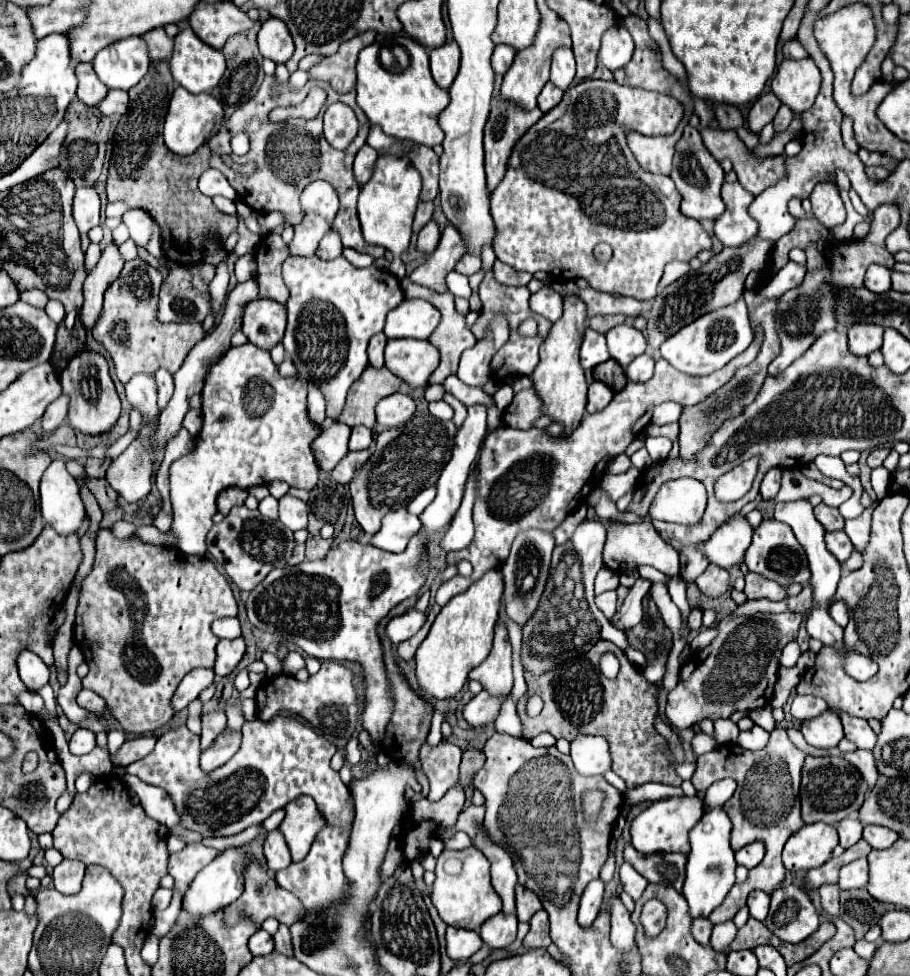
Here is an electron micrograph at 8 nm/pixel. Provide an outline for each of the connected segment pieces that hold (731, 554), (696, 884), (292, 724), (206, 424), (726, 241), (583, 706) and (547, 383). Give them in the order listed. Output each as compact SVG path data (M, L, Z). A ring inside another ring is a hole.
M737 517L733 521L723 523L707 541L699 543L695 549L709 559L709 563L731 569L741 565L745 559L745 551L749 549L753 529L749 527L745 517Z
M713 809L703 815L703 819L691 829L691 853L687 859L687 879L683 887L683 895L689 903L689 915L709 917L727 897L731 887L735 885L735 855L729 847L731 821L723 809Z
M275 715L269 721L245 721L241 749L229 763L211 773L205 773L199 765L199 735L191 733L185 725L159 735L155 749L147 757L123 769L113 769L113 773L117 777L125 773L137 775L141 781L165 789L175 803L181 825L203 837L237 835L253 823L263 823L273 811L283 809L301 795L315 799L319 813L329 825L349 829L355 819L355 807L349 787L331 769L335 751L337 747L329 739L315 733L301 719Z
M245 343L241 347L231 347L223 359L219 359L219 363L215 363L211 367L211 371L207 373L207 379L205 379L205 387L203 387L203 429L201 433L195 437L195 447L191 453L187 453L185 457L179 457L177 461L173 461L171 469L169 469L169 481L171 481L171 505L173 505L173 523L171 523L171 529L169 529L169 535L175 539L175 545L183 551L183 553L197 553L197 555L205 555L205 535L209 533L209 529L213 527L213 515L217 513L217 495L227 489L227 487L243 487L243 489L249 489L253 485L267 485L275 479L279 481L285 481L289 483L291 487L299 487L299 489L313 489L319 481L319 465L315 463L315 457L313 457L313 449L311 449L311 443L319 437L321 433L321 427L317 423L313 423L309 419L309 413L307 413L307 379L303 377L283 377L277 369L277 365L271 361L271 355L269 351L263 351L259 347L255 347L253 343Z
M739 181L723 183L723 201L725 213L715 219L715 237L725 247L739 247L743 241L751 239L757 233L757 221L749 215L749 205L753 203L755 195L743 189Z
M599 639L587 653L569 659L569 663L563 663L563 667L557 667L539 679L529 679L527 685L531 693L543 699L543 711L537 717L525 715L523 707L519 709L527 739L543 731L551 733L555 739L567 741L577 733L603 735L609 741L613 771L625 779L627 787L639 787L649 781L673 787L681 785L681 777L663 753L669 749L669 743L653 727L657 715L657 687L647 683L641 677L641 671L631 665L625 653L611 641ZM605 651L613 651L621 661L621 671L615 681L603 677L599 671L599 657Z
M567 295L565 311L559 321L553 323L547 339L541 345L541 361L537 371L531 375L535 391L539 391L543 399L543 407L547 407L547 415L553 421L565 425L565 435L569 435L585 413L587 405L587 381L583 367L579 363L579 347L587 329L587 305L579 295Z

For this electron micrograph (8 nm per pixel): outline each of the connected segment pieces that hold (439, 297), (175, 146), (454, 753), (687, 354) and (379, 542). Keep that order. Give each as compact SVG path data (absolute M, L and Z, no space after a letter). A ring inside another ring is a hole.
M407 277L401 281L401 287L403 287L403 293L405 293L407 299L421 297L421 299L429 301L431 305L435 305L435 307L441 311L441 323L439 323L439 327L437 327L437 329L431 333L431 337L429 337L429 341L431 341L431 343L439 349L439 353L441 353L441 363L439 363L439 367L431 373L431 377L429 377L429 385L443 383L443 379L445 379L447 375L451 375L451 373L457 371L461 353L463 353L465 349L475 347L477 339L475 339L473 333L465 327L465 317L455 309L455 295L453 295L453 293L449 293L449 291L445 291L445 293L435 293L435 291L431 291L431 289L427 289L427 287L421 287L421 285L411 283Z
M177 87L173 91L169 109L165 115L165 131L163 131L165 145L177 155L191 155L197 147L201 147L203 143L209 141L209 137L215 133L217 123L221 119L223 119L223 107L213 95L209 95L209 93L193 95L187 89Z
M425 745L421 747L419 763L421 763L421 771L429 779L428 800L440 800L445 795L447 787L457 785L461 753L463 751L457 745L439 745L437 751L425 751Z
M743 299L735 305L711 311L695 323L679 329L673 337L665 339L661 345L661 357L669 361L677 371L687 375L709 375L721 367L725 367L733 357L745 351L753 341L753 331L749 327L749 315Z
M407 509L393 511L383 519L383 527L379 533L371 537L371 543L383 551L401 553L405 551L409 539L419 531L419 519Z

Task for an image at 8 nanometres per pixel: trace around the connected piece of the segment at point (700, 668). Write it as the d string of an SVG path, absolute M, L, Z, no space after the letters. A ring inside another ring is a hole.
M763 613L757 617L727 615L725 619L721 619L719 635L715 637L715 641L697 653L697 667L687 677L679 677L679 685L667 697L665 717L667 717L669 725L677 731L683 731L683 729L693 727L701 719L711 719L711 721L729 719L731 713L735 713L735 711L753 711L757 707L769 705L769 701L773 697L773 687L777 681L775 675L779 669L781 649L797 637L801 621L803 621L803 617L799 613L779 613L779 615Z

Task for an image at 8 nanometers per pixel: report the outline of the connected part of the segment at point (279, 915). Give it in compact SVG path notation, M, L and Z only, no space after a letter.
M251 863L249 871L245 873L245 891L243 891L243 895L233 905L229 905L227 913L225 913L229 923L235 923L235 919L239 919L239 915L251 917L257 925L261 925L267 917L275 917L279 923L291 925L295 921L299 921L299 917L305 915L305 909L291 891L277 887L277 883L257 863Z

